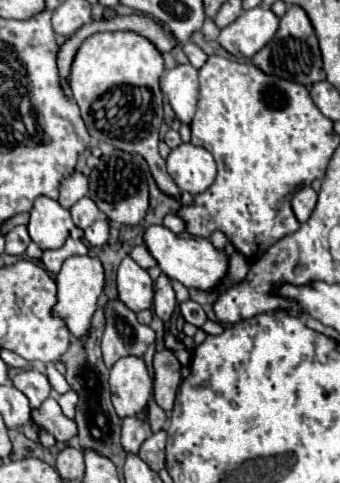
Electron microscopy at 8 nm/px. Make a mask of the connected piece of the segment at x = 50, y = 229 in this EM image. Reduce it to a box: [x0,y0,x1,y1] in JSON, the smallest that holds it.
[29,196,73,248]

